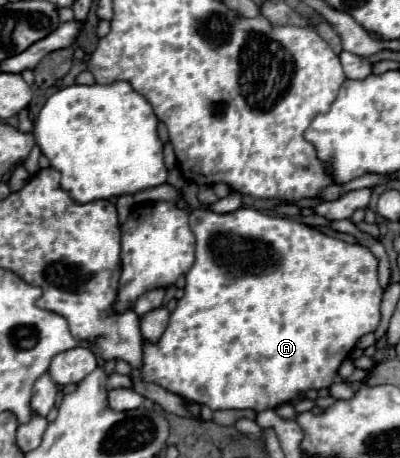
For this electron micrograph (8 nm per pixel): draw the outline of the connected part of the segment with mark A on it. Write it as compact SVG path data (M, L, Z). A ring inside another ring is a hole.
M239 208L229 214L217 214L211 210L191 210L189 212L189 226L195 234L197 248L195 248L195 264L185 276L185 296L177 302L175 312L169 318L169 326L163 332L157 344L145 342L145 362L141 370L133 370L137 378L155 382L169 392L185 396L197 404L207 404L211 410L225 410L225 408L251 408L255 412L277 408L289 400L299 400L301 392L305 390L319 390L329 388L333 384L333 376L337 374L341 362L353 352L357 340L373 332L379 326L379 304L383 296L383 288L377 280L377 258L371 254L367 246L349 244L339 238L327 236L317 232L301 222L281 218L281 216L267 216L253 208Z

